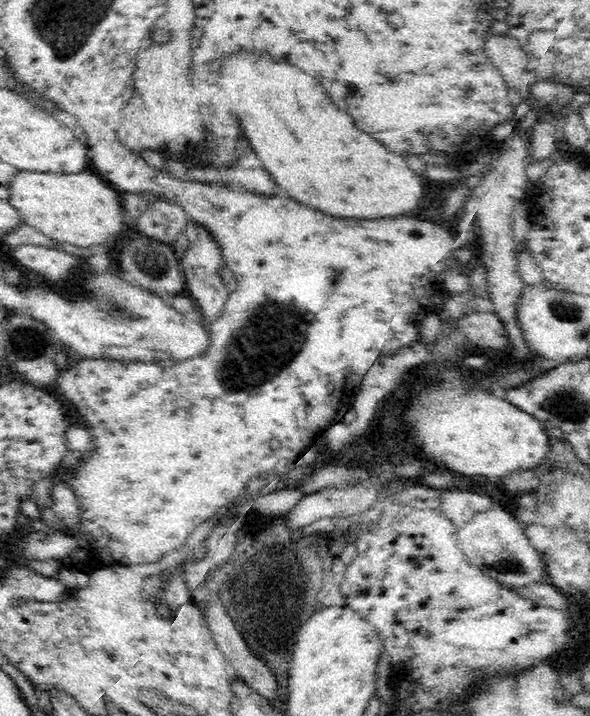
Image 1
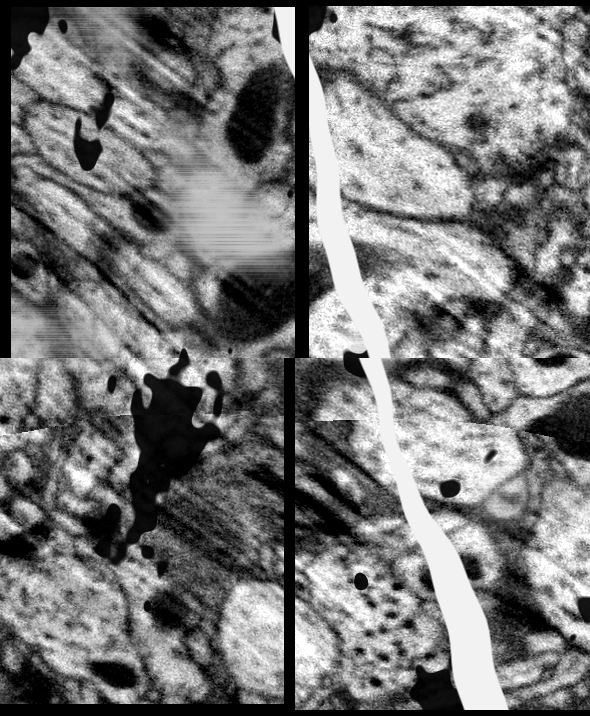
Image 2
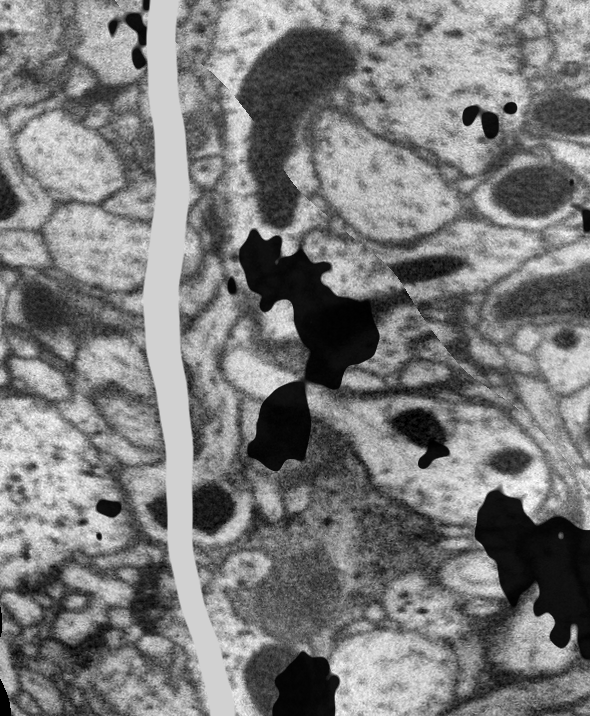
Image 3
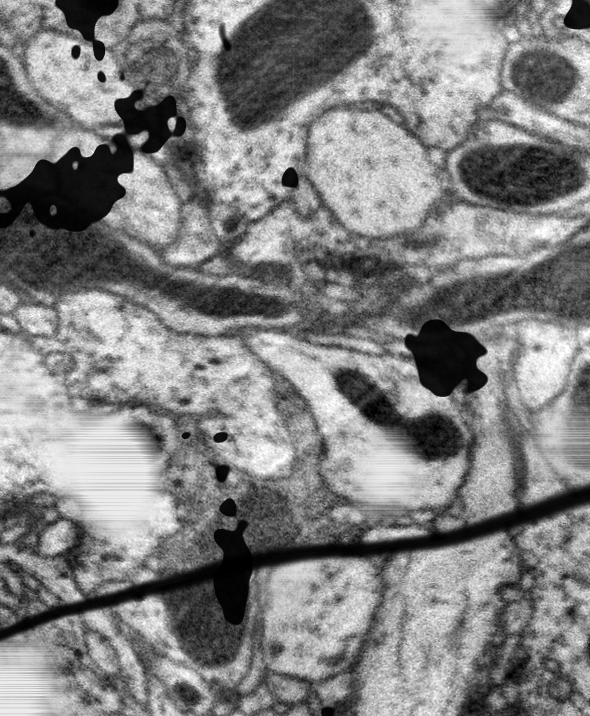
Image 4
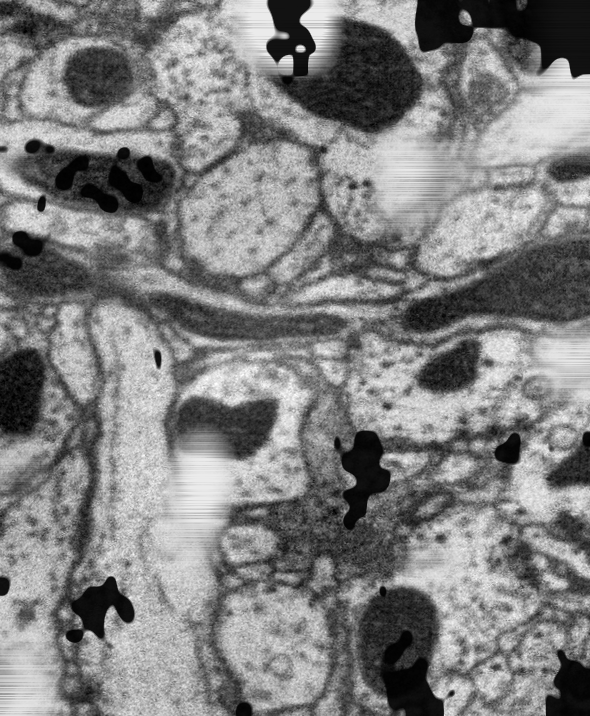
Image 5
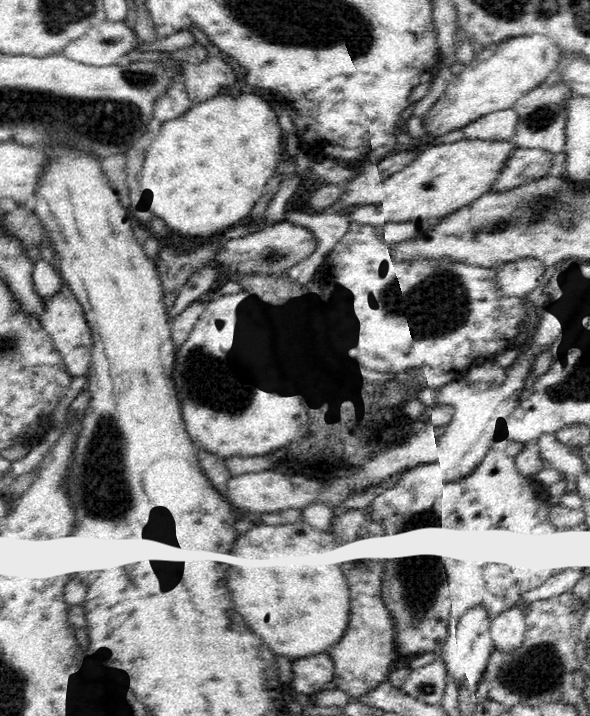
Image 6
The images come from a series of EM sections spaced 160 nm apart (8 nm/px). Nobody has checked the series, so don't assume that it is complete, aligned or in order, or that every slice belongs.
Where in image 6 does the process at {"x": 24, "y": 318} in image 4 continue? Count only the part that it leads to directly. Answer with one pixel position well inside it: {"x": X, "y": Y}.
{"x": 517, "y": 279}

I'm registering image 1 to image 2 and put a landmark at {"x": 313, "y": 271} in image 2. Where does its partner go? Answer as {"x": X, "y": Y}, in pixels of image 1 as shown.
{"x": 320, "y": 286}

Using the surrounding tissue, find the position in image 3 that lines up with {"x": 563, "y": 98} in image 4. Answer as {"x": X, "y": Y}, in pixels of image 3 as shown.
{"x": 578, "y": 122}

